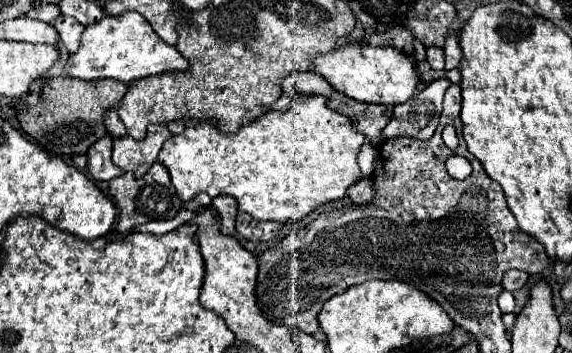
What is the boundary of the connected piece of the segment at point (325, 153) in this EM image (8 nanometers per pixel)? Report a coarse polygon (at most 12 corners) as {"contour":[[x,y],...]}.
{"contour":[[325,96],[159,152],[183,202],[257,222],[345,198],[365,136]]}

